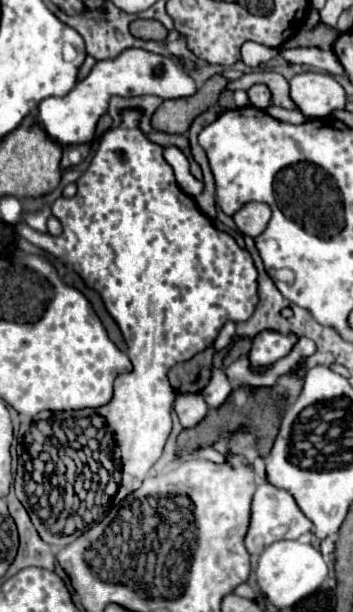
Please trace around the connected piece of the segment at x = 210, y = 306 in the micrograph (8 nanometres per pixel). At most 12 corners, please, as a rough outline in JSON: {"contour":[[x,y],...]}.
{"contour":[[124,108],[60,236],[134,370],[96,408],[122,486],[162,456],[168,370],[258,306],[250,252]]}

